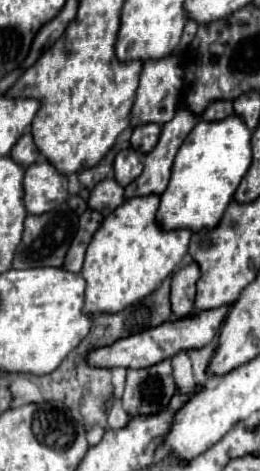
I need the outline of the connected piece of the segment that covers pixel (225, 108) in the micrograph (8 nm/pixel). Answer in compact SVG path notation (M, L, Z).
M214 101L204 111L202 119L226 119L226 115L232 115L232 113L234 113L232 101Z

